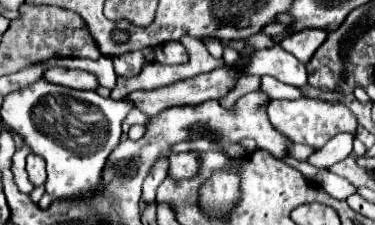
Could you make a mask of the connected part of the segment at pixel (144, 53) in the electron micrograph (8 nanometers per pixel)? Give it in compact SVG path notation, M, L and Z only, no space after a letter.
M142 49L142 51L114 57L114 69L116 69L116 75L130 77L130 75L136 75L142 69L142 65L152 63L152 61L154 61L152 49Z

